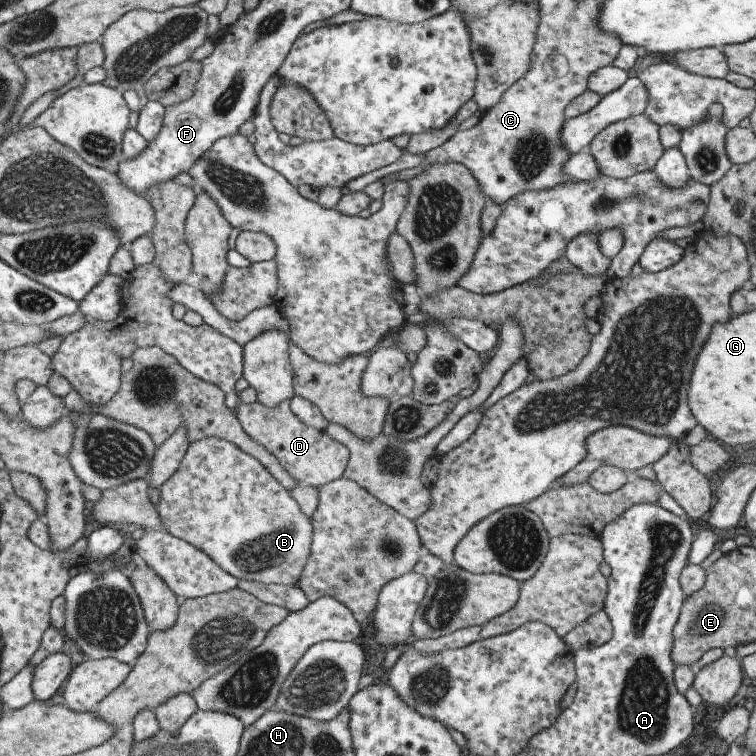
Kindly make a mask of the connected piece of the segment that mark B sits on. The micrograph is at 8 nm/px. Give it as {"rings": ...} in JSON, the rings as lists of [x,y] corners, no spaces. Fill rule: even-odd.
{"rings":[[[213,437],[189,443],[179,466],[158,490],[155,507],[162,529],[204,552],[233,578],[285,586],[297,582],[309,556],[312,524],[288,490],[233,443]]]}

